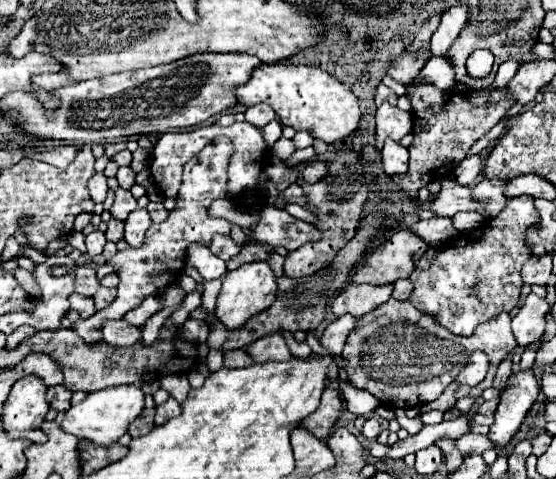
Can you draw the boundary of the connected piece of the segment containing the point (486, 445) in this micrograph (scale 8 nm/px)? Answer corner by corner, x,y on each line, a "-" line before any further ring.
465,433
461,435
459,439
455,439
455,445
457,449
461,451
462,456
467,456
472,453
476,453
476,449
479,449
477,453
483,453
485,449
491,449
491,441
485,437
485,435
475,435
475,433

